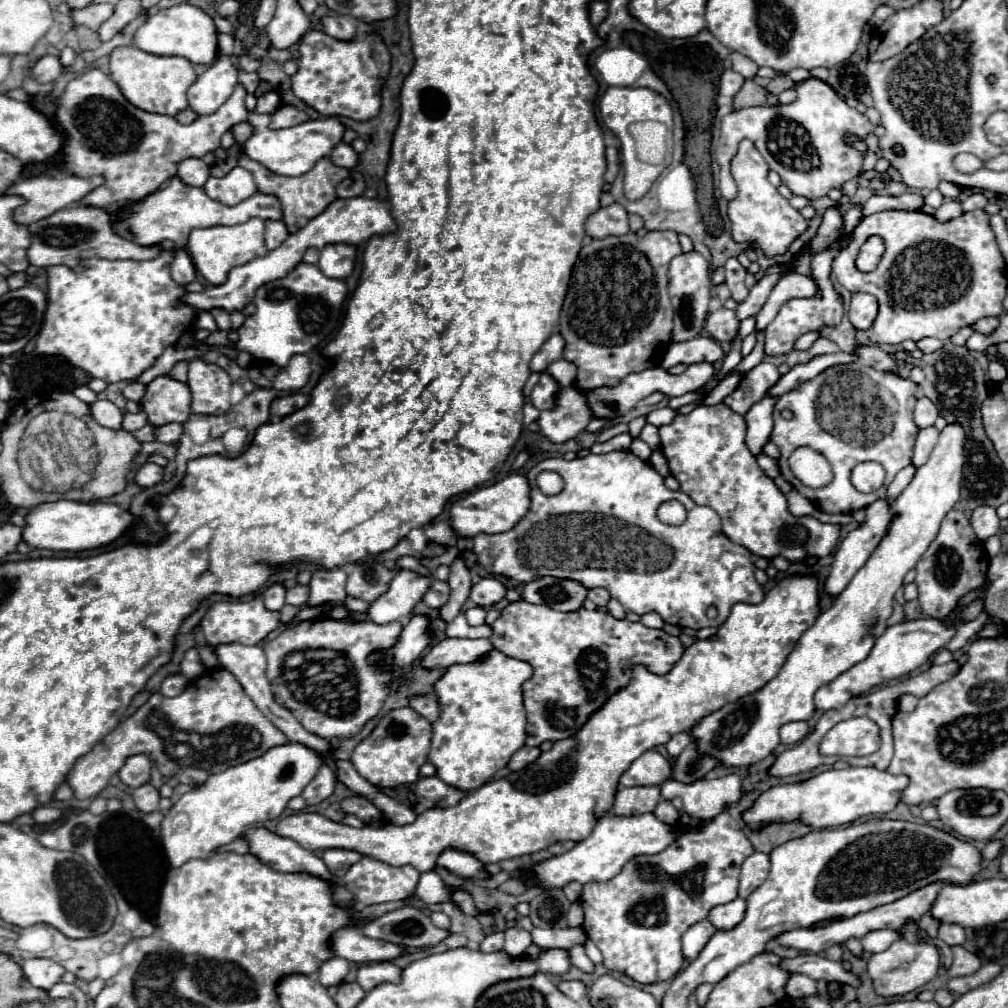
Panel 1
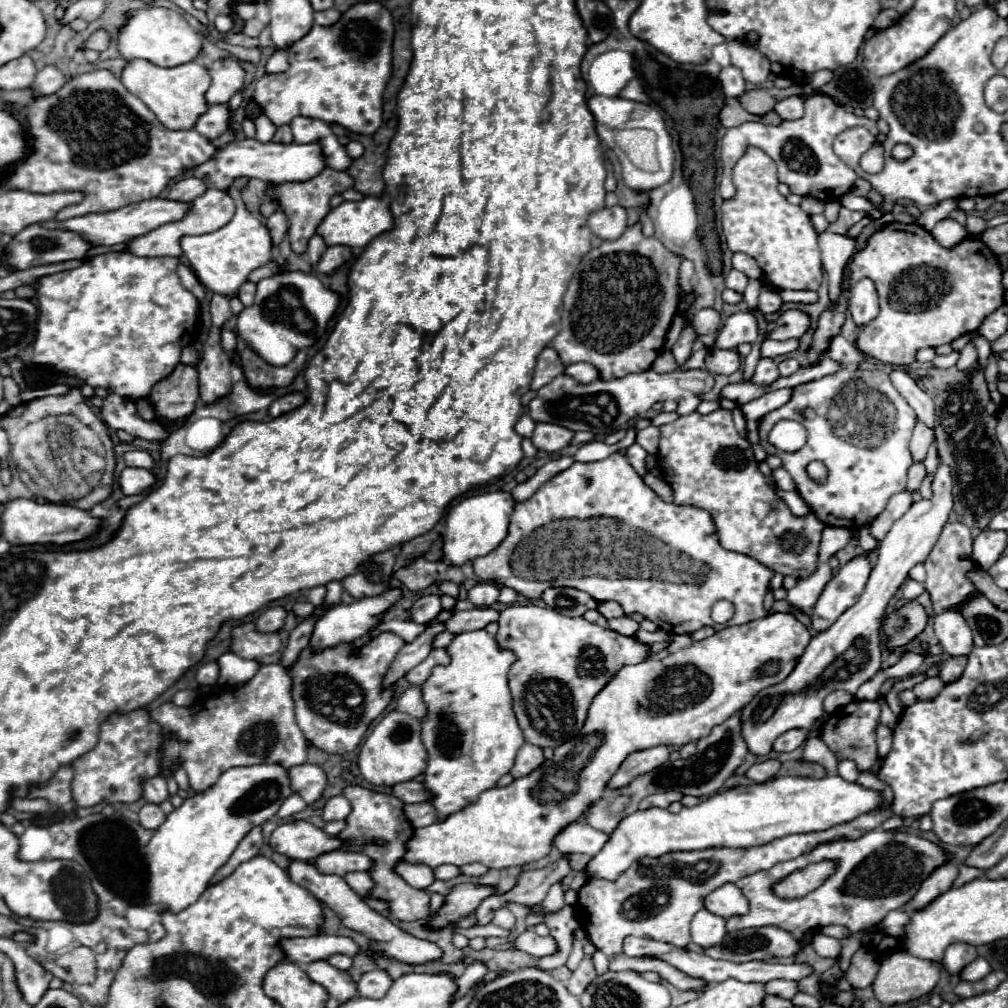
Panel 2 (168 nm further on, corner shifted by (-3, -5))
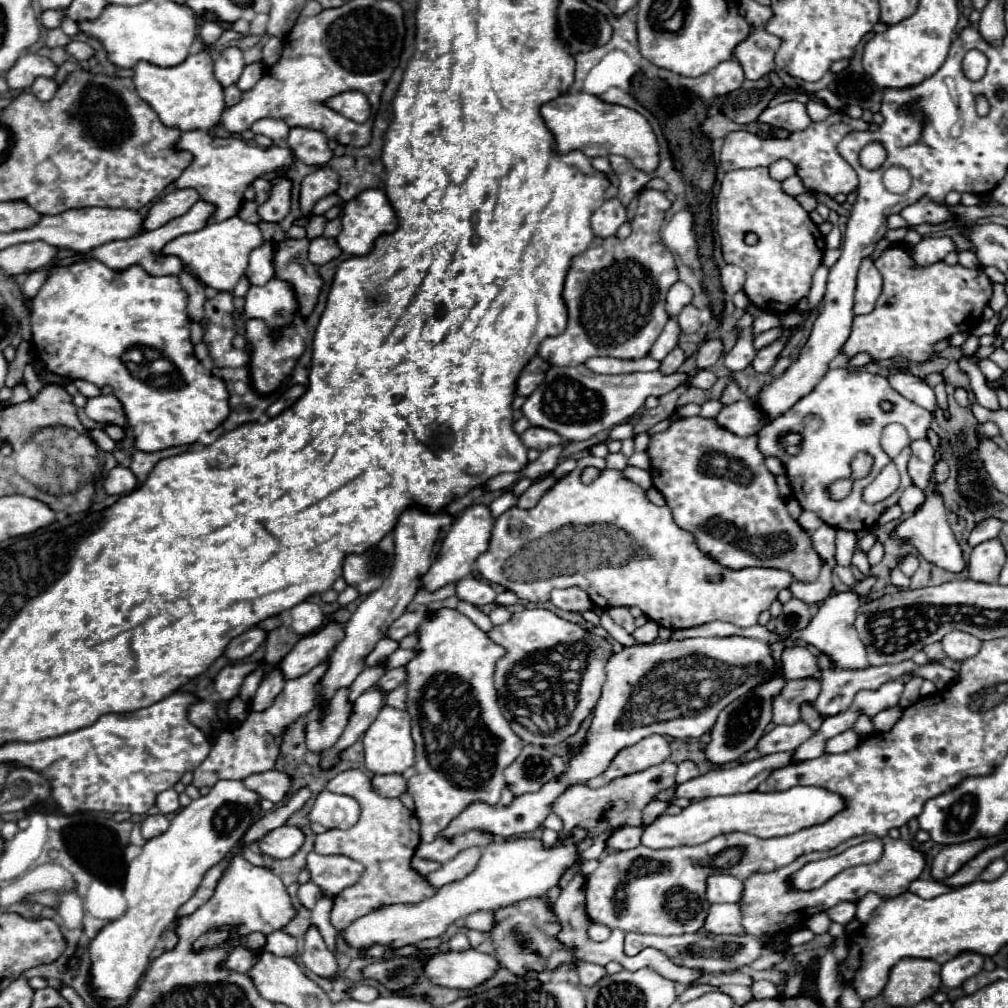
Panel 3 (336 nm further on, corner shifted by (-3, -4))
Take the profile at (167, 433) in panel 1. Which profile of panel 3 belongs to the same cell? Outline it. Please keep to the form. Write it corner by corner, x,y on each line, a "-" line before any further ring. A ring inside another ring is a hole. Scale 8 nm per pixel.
109,394
109,396
95,396
95,398
87,398
85,404
85,414
99,422
99,424
117,424
117,426
125,426
125,414
123,414
123,406
119,404
119,400

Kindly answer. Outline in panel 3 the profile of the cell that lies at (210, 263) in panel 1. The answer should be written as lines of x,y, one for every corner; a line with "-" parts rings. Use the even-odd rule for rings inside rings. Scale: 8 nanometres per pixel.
233,216
225,222
209,224
203,230
183,234
183,236
167,242
165,248
161,250
161,254
163,256
177,256
185,264
185,268
189,268
203,284
207,284
215,290
231,292
235,288
235,284
239,282
239,278
247,270
251,250
255,250
263,242
265,240
263,240
263,234
257,224
247,224
239,216

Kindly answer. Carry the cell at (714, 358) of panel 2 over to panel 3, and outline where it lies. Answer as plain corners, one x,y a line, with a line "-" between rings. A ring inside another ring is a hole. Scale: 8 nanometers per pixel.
746,311
738,320
740,336
737,338
735,346
725,354
725,366
727,366
731,372
735,372
735,370
745,370
745,368
753,362
753,358
755,358
755,354
757,354
757,350
755,350
755,346
753,346
753,340
755,340
752,332
753,323
753,316

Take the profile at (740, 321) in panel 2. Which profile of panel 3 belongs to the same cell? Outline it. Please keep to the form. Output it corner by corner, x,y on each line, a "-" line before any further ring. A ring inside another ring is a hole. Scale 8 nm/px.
709,340
705,344
701,344
701,348
697,350
697,356
695,356
695,362
697,362
697,370
705,370
709,366
713,366
719,356
721,356
721,340

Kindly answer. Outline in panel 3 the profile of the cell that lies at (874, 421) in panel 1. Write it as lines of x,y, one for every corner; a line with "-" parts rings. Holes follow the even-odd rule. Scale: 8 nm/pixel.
829,368
825,372
825,376
821,378
821,382
807,396
803,396
783,416
765,424
759,430
759,450
765,456
777,456
785,464
791,492
803,510
815,512
831,528
859,532
859,530
867,530
869,526
873,526
889,506
897,504
903,490
911,484
911,478
907,474
907,462
911,458
911,448
905,448
895,460
891,460
879,444
881,430
891,422
905,426
909,440
923,440
923,438
927,438
927,430
931,426
931,414
925,408
917,406
915,402
903,398
897,390
893,390
885,376
869,374
865,370
-
883,400
893,402
895,408
891,412
883,412
879,406
-
787,434
801,436
799,454
795,454
795,456
783,452
783,446
779,444
779,438
783,438
-
857,452
869,452
875,458
873,470
865,480
853,482
851,494
847,498
833,500
829,494
829,486
839,478
849,478
849,474
851,474
849,466
-
889,462
893,462
901,474
899,488
887,500
881,500
877,504
867,504
863,500
865,486
869,486

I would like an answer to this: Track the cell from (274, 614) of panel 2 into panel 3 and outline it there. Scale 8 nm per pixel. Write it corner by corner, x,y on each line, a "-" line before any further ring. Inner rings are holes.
251,628
247,632
243,632
241,636
233,638
227,648
225,648
225,656
231,660
231,662
237,662
237,660
243,660
247,656
251,656
265,640
265,632
261,628

